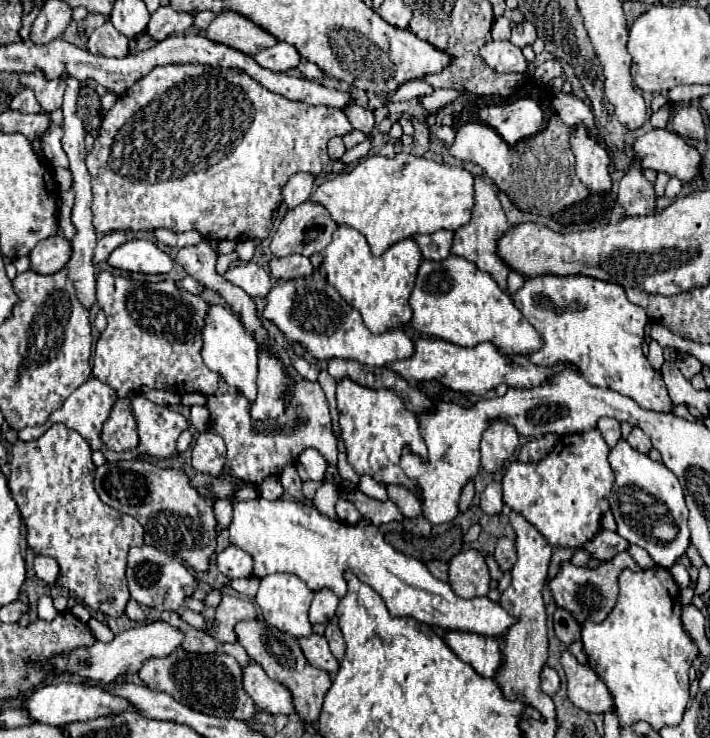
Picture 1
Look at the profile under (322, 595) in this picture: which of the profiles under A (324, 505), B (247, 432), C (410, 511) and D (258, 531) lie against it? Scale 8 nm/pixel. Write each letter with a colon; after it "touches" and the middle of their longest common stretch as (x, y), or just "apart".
A: apart
B: apart
C: apart
D: touches (330, 590)

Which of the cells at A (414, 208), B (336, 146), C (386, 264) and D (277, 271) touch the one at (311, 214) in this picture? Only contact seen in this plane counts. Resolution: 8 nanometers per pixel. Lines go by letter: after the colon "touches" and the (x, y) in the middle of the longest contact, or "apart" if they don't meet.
A: touches (326, 210)
B: apart
C: touches (330, 239)
D: touches (291, 254)

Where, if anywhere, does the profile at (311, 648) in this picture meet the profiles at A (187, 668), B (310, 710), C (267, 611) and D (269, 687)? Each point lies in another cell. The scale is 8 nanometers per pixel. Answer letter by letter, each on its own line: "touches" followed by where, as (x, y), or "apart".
A: apart
B: touches (310, 662)
C: touches (305, 636)
D: apart

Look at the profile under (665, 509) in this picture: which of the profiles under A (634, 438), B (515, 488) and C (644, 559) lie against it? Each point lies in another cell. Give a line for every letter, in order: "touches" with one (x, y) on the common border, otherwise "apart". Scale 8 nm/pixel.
A: touches (634, 448)
B: touches (613, 479)
C: touches (646, 550)

